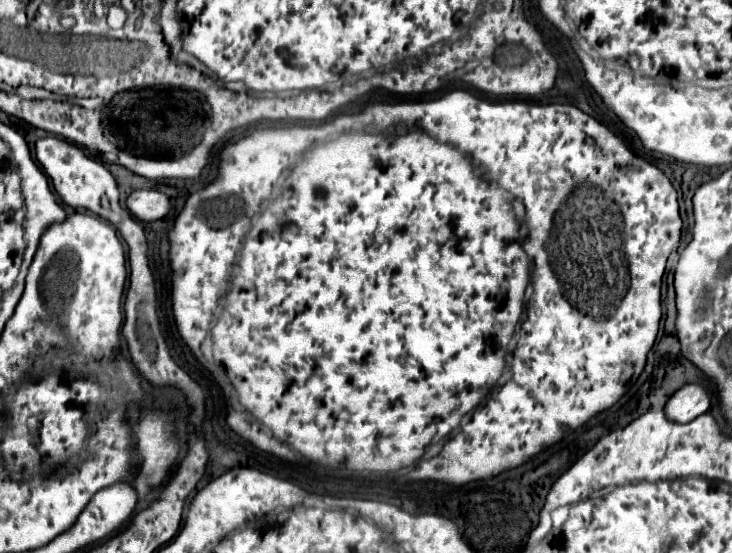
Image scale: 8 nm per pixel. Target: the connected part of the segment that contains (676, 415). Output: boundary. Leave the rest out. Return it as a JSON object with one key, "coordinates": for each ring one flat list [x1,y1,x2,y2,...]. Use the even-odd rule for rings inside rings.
{"coordinates":[[686,384,666,404,666,412,670,420,690,422,696,416,710,410,710,396,702,384]]}

